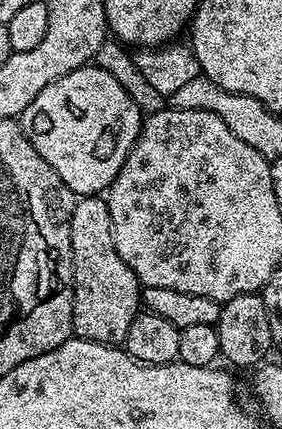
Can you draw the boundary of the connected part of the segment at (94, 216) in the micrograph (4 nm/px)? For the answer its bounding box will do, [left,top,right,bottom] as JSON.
[69,197,143,346]

